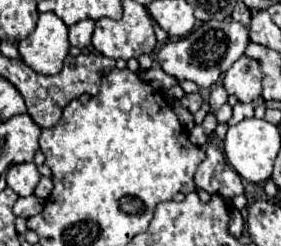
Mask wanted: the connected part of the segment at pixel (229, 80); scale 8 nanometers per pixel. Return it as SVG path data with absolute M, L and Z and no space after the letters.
M240 57L224 75L224 87L228 95L234 95L240 103L252 103L262 95L260 65L250 57Z

